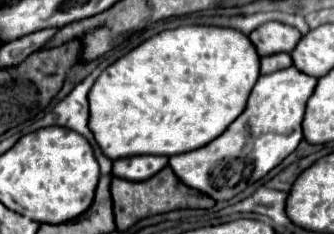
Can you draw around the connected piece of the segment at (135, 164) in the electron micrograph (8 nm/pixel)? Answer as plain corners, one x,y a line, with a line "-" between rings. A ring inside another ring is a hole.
162,155
124,157
114,161
112,175
130,179
130,181
142,181
142,179
150,179
150,175
156,175
166,165
168,165
168,157
162,157

